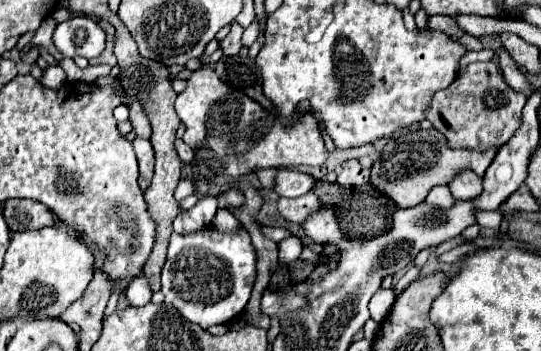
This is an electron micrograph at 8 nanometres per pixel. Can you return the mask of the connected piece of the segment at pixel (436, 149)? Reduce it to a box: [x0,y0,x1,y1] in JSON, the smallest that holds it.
[370,131,496,207]

